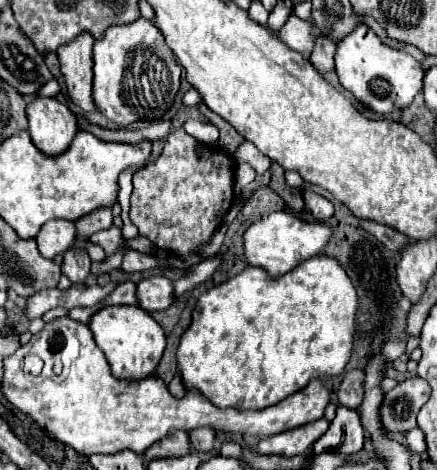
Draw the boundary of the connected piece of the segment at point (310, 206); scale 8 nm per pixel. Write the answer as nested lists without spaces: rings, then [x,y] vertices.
[[[304,191],[302,197],[304,197],[304,203],[306,203],[306,209],[314,215],[314,219],[326,221],[326,219],[332,217],[334,207],[326,197],[322,197],[322,195],[314,193],[314,191]]]

